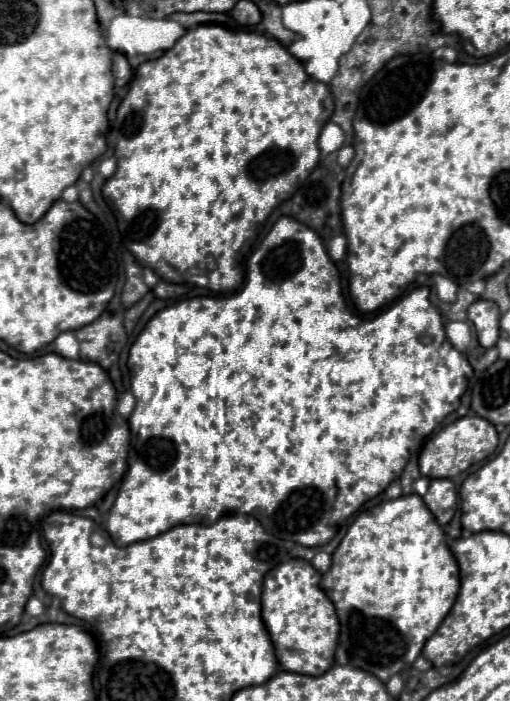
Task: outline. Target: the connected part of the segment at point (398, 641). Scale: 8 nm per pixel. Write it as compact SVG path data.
M412 493L376 505L370 511L362 511L354 519L342 543L334 551L332 567L322 575L320 587L330 601L334 599L340 619L340 647L348 653L350 665L360 667L386 683L392 675L412 667L424 647L424 641L436 633L440 621L452 609L460 589L460 571L456 557L452 557L452 551L446 545L444 529L438 525L436 517L428 513L424 499Z

